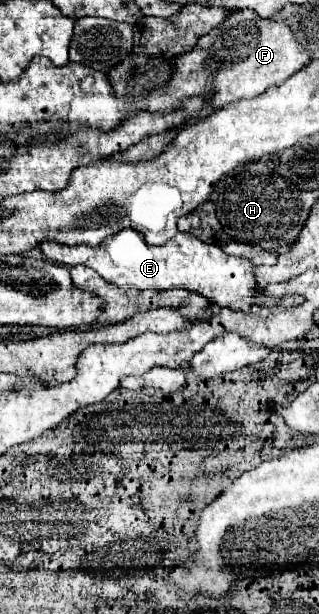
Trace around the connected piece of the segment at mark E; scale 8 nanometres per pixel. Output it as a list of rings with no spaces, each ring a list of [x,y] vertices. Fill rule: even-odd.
[[[119,230],[105,238],[99,246],[91,248],[85,244],[65,246],[57,242],[41,242],[39,250],[45,258],[65,266],[89,266],[101,278],[115,284],[117,288],[137,288],[137,290],[171,290],[183,288],[195,294],[205,296],[211,304],[249,310],[253,304],[261,302],[261,294],[257,290],[257,282],[253,276],[253,264],[245,258],[229,256],[219,246],[201,242],[193,238],[193,234],[177,232],[175,238],[161,246],[149,246],[137,230]]]

